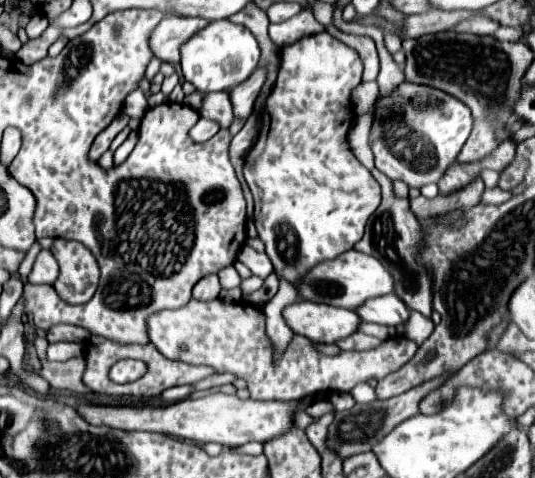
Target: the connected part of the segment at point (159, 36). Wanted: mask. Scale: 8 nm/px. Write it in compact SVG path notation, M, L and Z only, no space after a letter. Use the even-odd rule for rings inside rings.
M165 16L155 32L151 32L151 52L155 58L177 64L179 62L179 48L187 42L197 30L205 28L209 22L201 18L183 18L183 16Z

